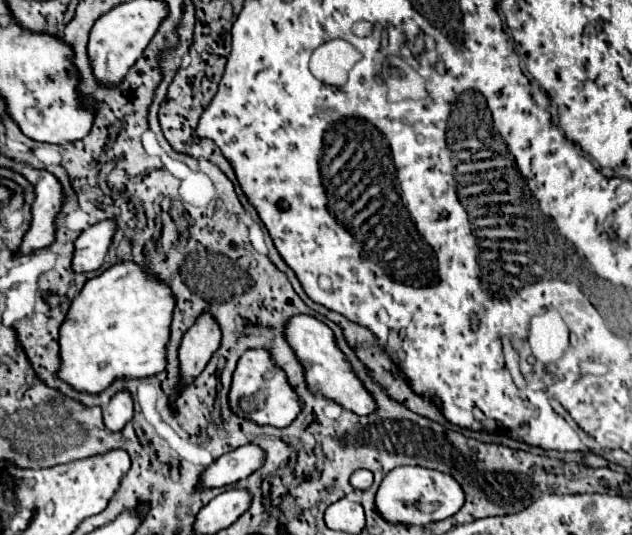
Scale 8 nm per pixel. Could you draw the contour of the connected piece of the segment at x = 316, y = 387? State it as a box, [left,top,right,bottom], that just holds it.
[285,314,375,416]

